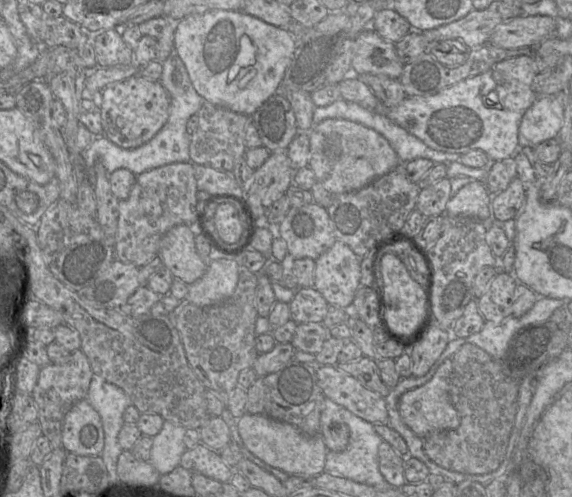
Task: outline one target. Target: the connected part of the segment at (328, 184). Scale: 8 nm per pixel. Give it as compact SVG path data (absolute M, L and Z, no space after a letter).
M329 118L309 131L310 159L308 166L317 181L334 195L360 190L391 172L400 160L388 140L360 123L342 118Z

